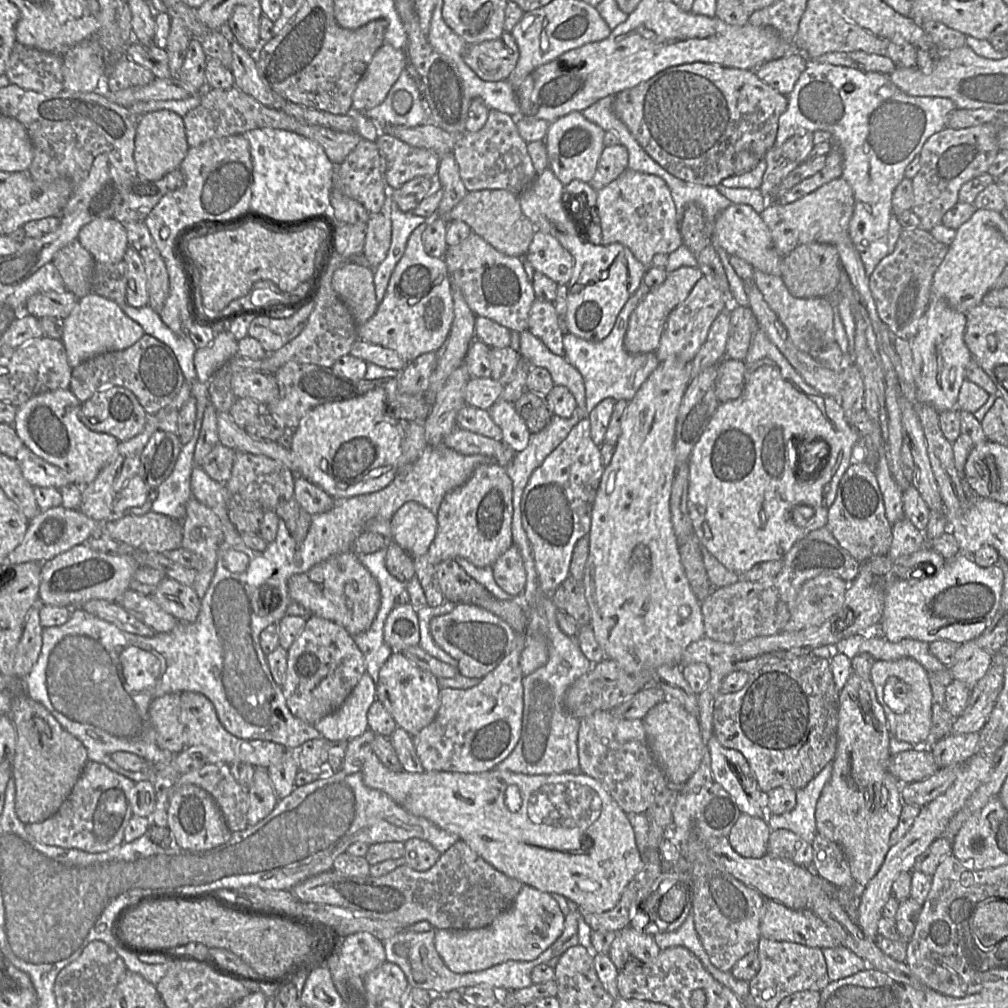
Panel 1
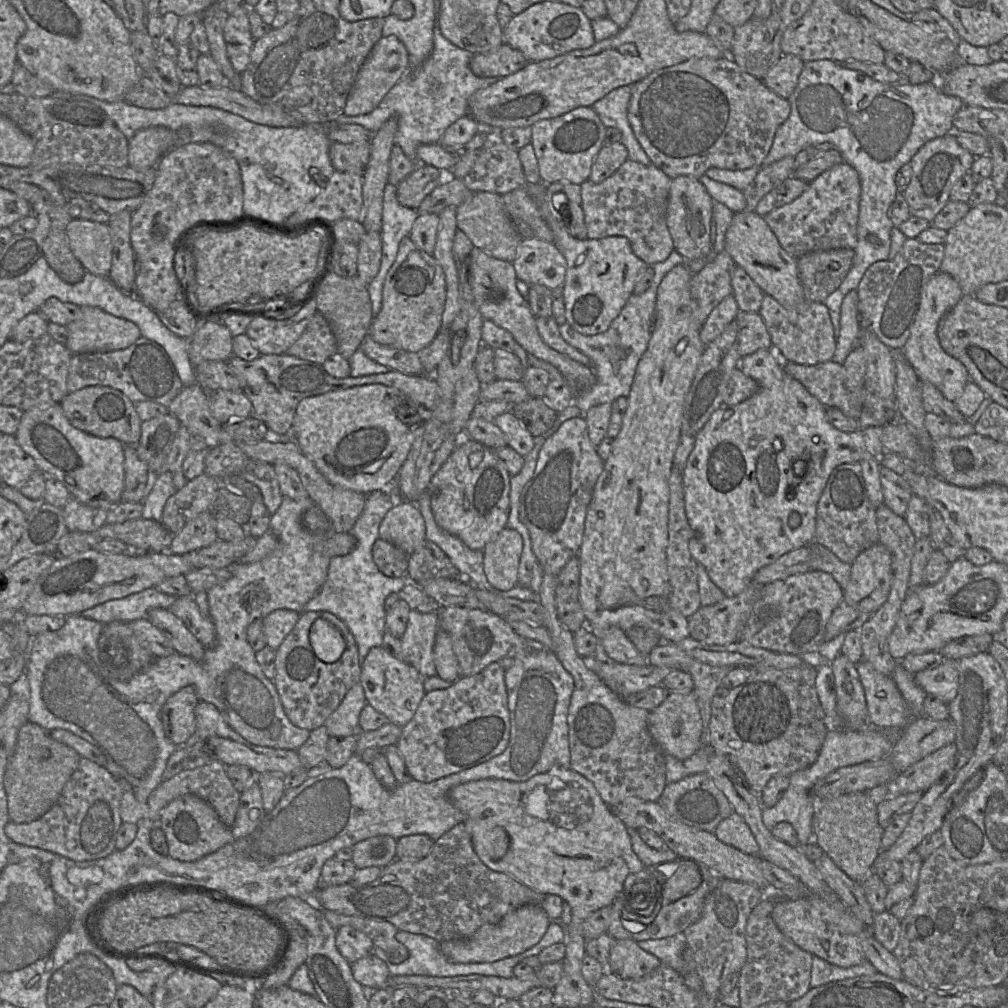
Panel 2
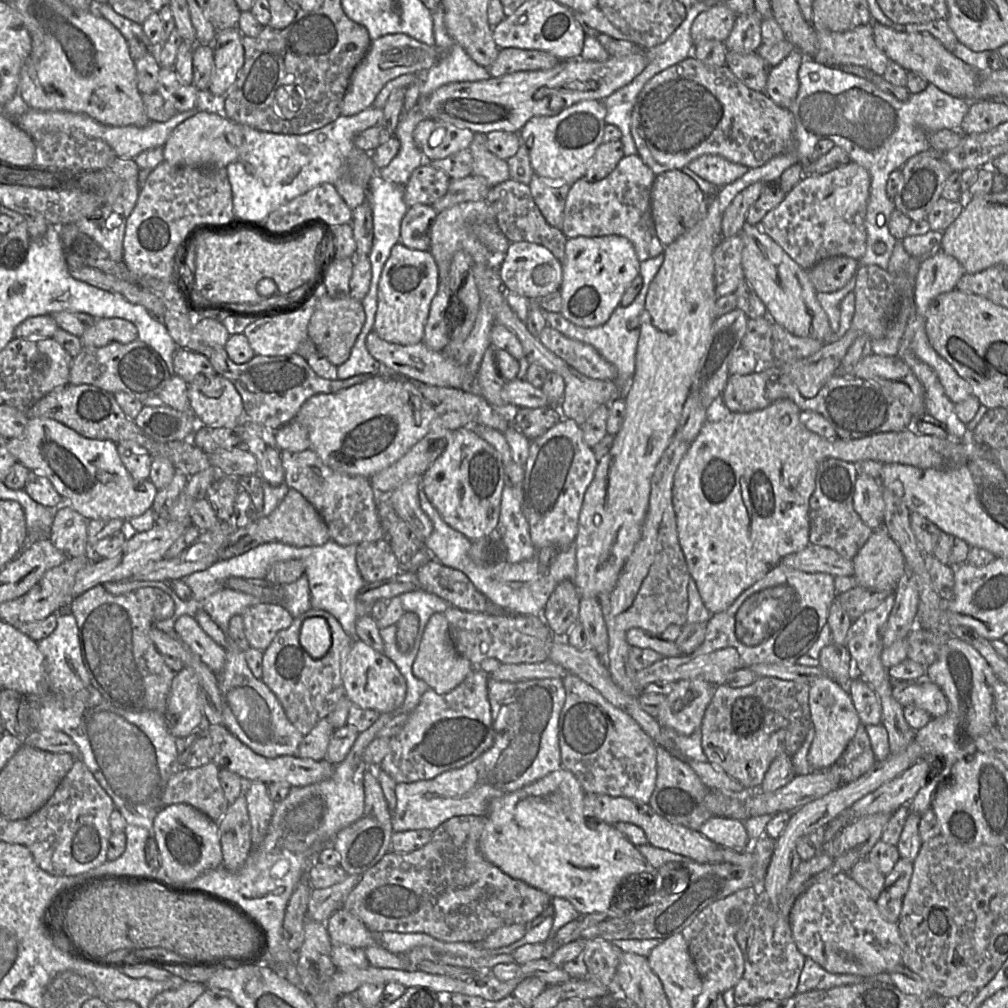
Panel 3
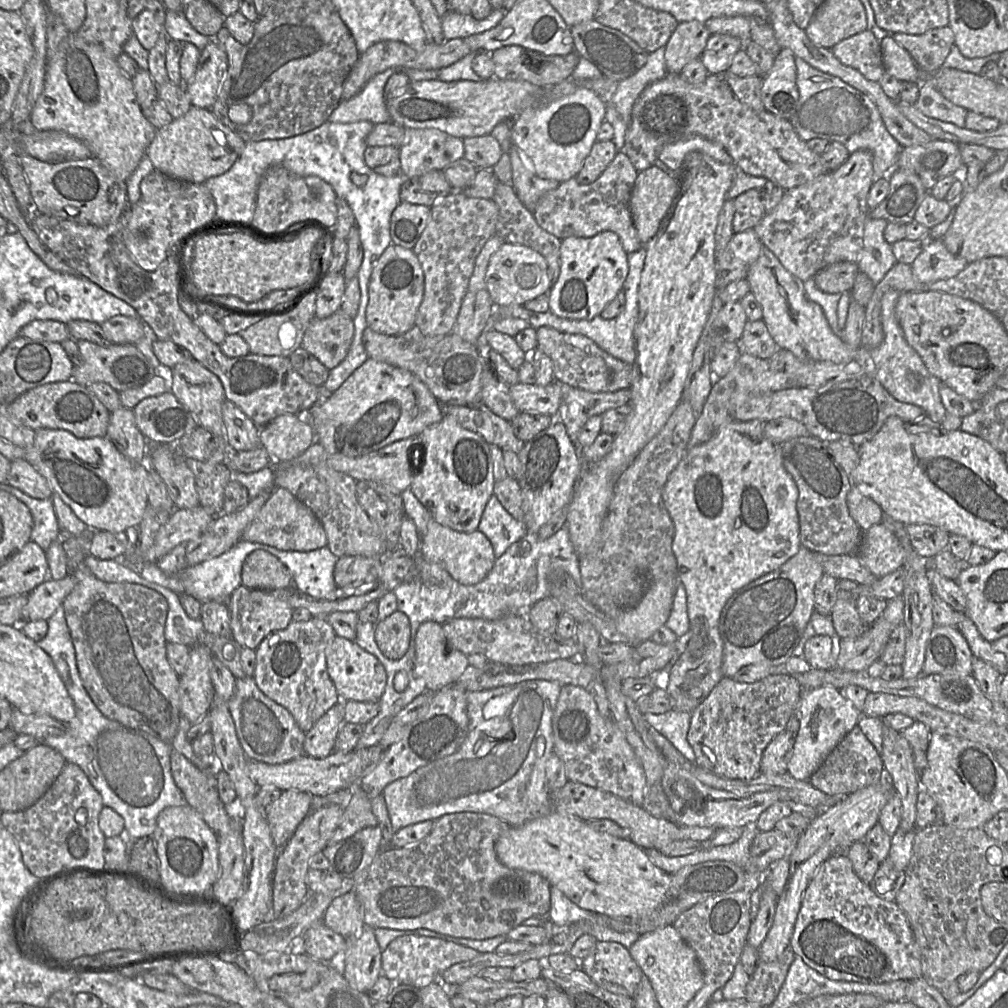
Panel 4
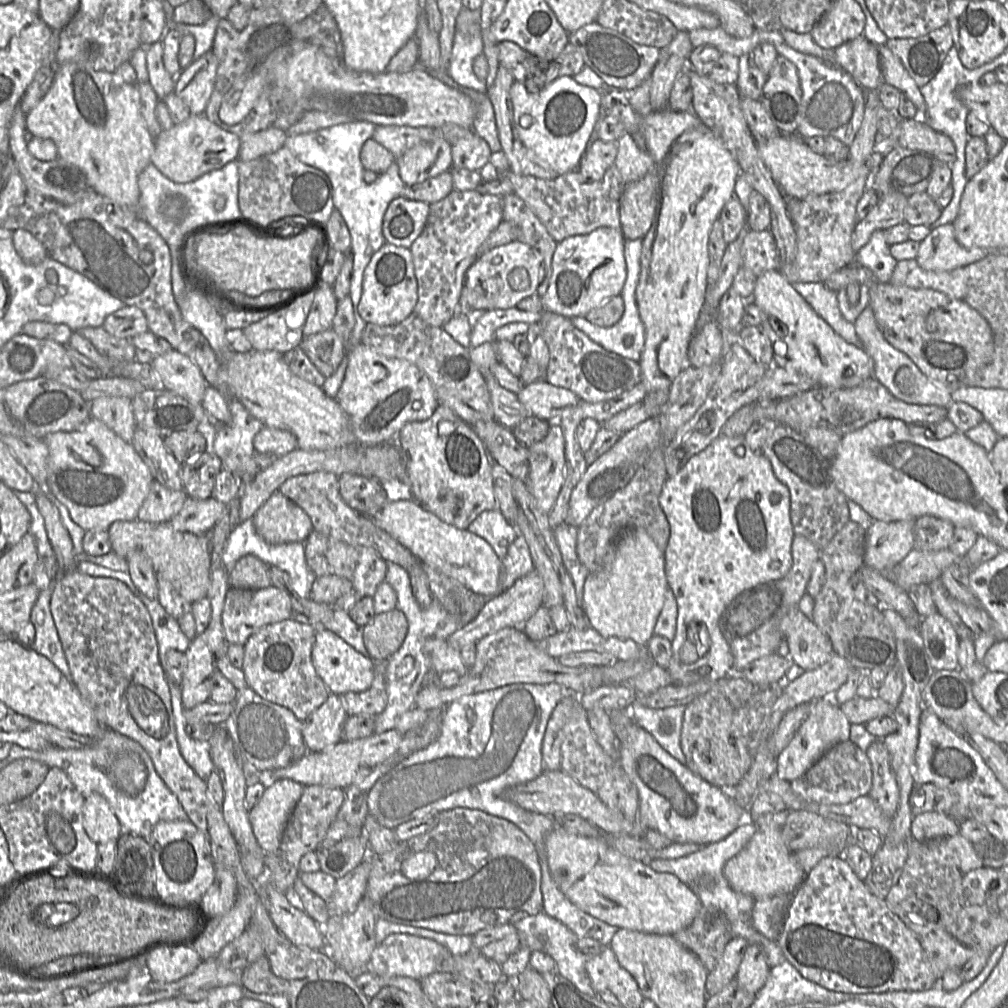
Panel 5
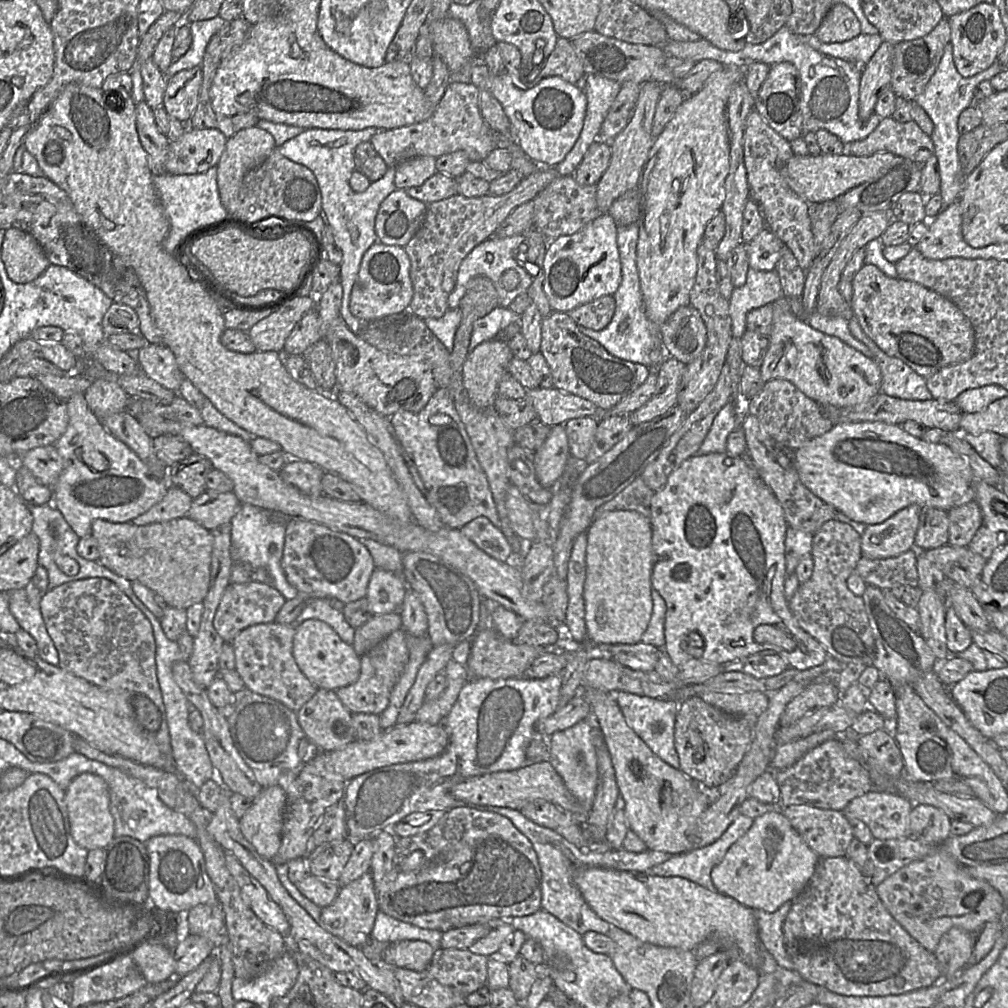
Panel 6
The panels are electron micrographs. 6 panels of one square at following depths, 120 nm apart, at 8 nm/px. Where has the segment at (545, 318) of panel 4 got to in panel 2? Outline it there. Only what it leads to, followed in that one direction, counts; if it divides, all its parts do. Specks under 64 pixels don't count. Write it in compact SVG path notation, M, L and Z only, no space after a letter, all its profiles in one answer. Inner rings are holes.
M675 250L665 260L653 264L651 267L654 270L654 278L650 287L641 294L632 294L605 332L584 335L568 322L559 325L562 338L590 359L591 368L596 375L596 382L591 388L577 395L574 394L572 404L578 406L583 413L594 406L613 403L619 397L628 397L637 364L645 353L651 337L658 286L665 274L679 264L689 266L685 257Z

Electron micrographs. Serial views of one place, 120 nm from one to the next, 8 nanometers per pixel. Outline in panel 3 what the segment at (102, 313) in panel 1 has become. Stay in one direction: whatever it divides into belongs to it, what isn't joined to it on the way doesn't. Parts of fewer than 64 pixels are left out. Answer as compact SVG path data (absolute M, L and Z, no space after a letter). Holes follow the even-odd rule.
M101 318L95 319L95 323L87 329L79 338L83 347L103 347L110 343L129 344L138 338L136 326L121 318Z

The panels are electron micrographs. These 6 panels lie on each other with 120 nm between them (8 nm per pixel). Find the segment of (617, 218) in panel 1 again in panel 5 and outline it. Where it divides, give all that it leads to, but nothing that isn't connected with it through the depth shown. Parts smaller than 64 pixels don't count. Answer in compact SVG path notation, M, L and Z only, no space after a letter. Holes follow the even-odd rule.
M615 164L593 183L581 181L578 171L561 174L554 179L520 175L511 169L501 175L510 180L514 193L531 208L558 243L569 236L588 234L599 227L621 229L619 202L626 184Z

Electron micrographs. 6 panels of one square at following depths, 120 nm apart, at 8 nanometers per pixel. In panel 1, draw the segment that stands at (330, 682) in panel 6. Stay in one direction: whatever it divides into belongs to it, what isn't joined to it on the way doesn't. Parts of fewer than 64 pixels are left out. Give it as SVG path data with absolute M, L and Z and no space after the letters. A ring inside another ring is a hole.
M392 652L381 667L376 685L376 700L391 714L398 727L417 735L435 718L440 706L438 678L413 664L403 653Z

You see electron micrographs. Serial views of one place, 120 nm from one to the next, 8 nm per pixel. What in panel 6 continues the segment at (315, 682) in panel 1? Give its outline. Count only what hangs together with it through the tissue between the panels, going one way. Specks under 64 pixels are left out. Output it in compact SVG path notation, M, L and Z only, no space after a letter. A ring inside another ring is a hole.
M277 622L256 624L242 630L231 642L235 653L235 671L250 691L275 699L294 712L317 692L315 686L300 670L293 657L296 626Z

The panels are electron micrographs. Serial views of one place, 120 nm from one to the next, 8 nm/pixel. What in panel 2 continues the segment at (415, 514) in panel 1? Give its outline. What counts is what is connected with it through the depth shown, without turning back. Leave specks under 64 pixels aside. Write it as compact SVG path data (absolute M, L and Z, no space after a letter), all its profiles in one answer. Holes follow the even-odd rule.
M399 500L387 512L379 527L379 538L386 540L408 556L426 540L423 516L415 503Z

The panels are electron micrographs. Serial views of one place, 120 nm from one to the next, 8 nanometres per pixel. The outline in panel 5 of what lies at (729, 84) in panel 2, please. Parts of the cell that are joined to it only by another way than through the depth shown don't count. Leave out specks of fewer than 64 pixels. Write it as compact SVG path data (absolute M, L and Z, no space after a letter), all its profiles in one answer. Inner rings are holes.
M780 134L763 143L758 143L757 150L773 181L787 198L804 199L810 195L843 190L859 176L869 176L880 167L884 154L875 150L865 163L853 163L846 159L834 161L825 154L814 152L800 136Z

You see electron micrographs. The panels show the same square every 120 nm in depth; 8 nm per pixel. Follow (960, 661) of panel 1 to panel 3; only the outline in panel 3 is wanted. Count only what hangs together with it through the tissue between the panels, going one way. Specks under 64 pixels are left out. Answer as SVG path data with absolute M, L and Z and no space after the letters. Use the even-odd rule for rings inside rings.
M928 678L893 681L892 696L903 707L916 706L933 718L948 711L948 700L943 691Z

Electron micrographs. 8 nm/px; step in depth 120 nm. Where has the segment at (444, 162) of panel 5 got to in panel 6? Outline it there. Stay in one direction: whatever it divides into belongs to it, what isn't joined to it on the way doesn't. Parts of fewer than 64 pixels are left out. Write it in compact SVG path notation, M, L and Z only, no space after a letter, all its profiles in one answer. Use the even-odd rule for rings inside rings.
M431 156L416 157L396 167L395 186L406 190L410 187L421 186L437 173L436 159Z

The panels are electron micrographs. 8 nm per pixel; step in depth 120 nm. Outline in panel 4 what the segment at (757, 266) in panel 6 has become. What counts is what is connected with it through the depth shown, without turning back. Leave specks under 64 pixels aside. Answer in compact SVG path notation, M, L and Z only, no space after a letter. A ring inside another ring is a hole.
M753 228L734 233L726 247L716 254L716 289L724 289L731 282L746 278L750 265L757 259L763 246Z

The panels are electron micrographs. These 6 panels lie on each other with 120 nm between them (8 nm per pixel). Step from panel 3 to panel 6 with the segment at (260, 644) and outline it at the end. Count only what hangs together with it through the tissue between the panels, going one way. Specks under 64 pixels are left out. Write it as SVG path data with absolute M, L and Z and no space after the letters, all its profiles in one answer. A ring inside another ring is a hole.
M255 580L247 583L230 582L217 607L213 626L224 642L231 643L242 630L250 626L274 622L285 602L286 598L270 584Z

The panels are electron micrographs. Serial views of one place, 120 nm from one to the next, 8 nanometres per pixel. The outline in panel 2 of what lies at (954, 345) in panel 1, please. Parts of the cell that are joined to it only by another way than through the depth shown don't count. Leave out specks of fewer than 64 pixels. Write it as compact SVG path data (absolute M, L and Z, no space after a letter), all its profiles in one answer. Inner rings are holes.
M938 271L927 283L920 306L910 330L910 336L902 348L902 354L913 366L921 381L933 384L949 401L954 402L970 380L962 362L947 354L941 347L937 329L943 316L961 299L959 283L949 274Z

